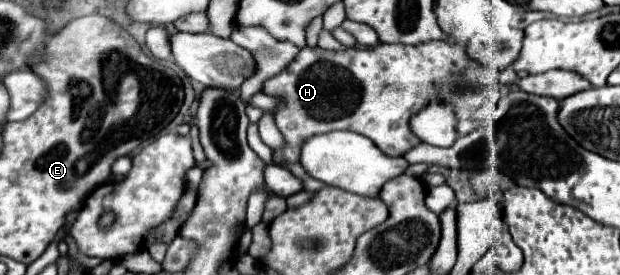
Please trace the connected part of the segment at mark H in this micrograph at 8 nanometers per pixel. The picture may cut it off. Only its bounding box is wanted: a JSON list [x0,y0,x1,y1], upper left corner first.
[262,41,481,165]

